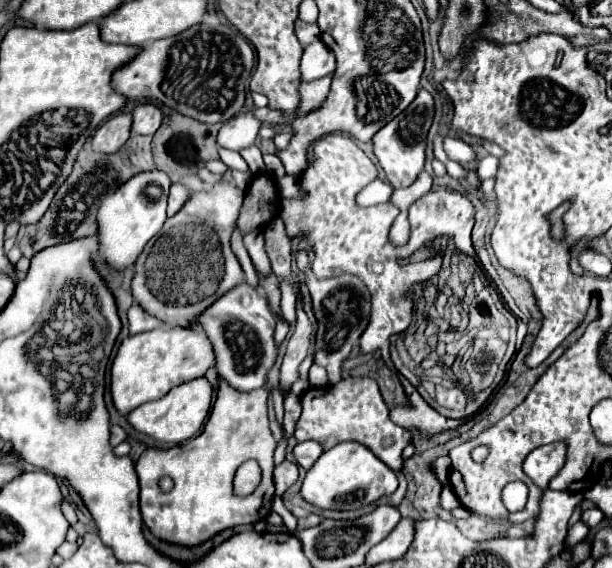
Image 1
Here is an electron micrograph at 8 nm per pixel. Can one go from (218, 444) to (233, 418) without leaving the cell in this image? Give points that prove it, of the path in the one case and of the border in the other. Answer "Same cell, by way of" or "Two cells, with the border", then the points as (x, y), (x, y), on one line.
Same cell, by way of (218, 427)

